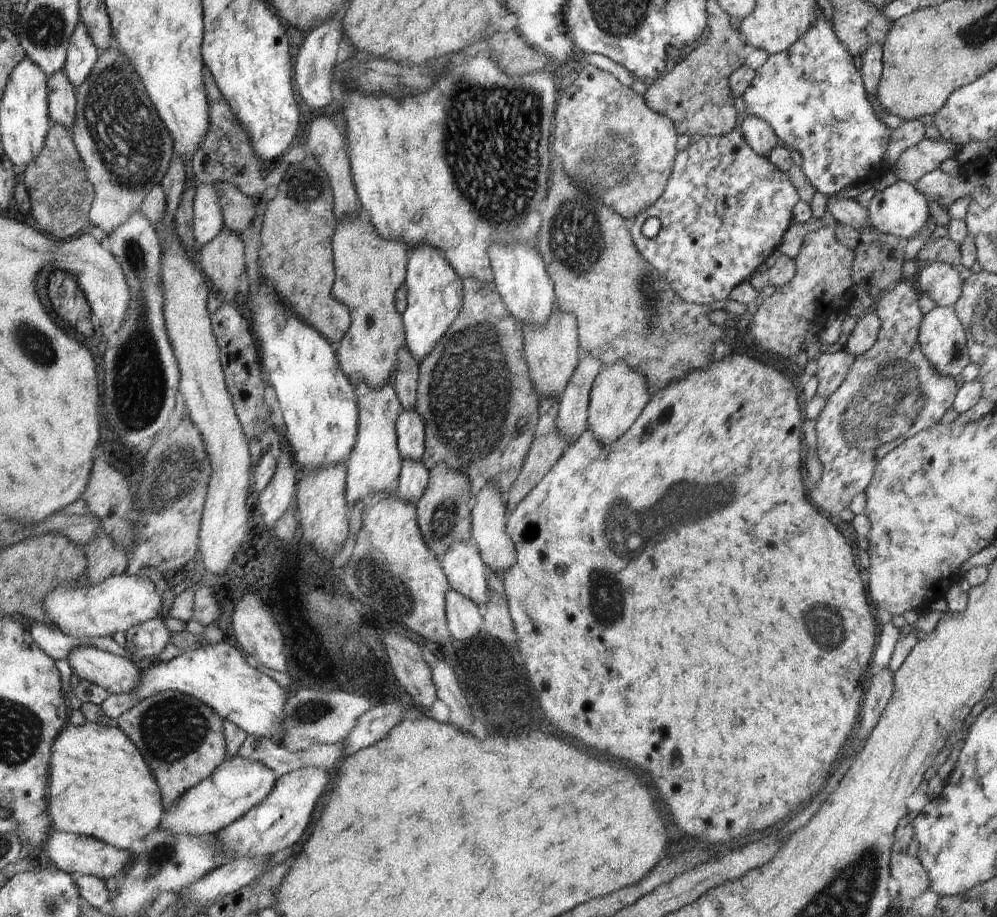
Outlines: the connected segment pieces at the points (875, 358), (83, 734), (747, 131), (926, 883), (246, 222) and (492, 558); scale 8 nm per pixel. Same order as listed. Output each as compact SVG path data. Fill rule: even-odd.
M902 280L876 298L873 311L880 318L881 328L872 348L855 357L854 364L847 368L840 388L830 394L821 413L816 418L816 436L818 460L822 463L823 473L820 481L810 484L808 495L816 508L822 508L828 514L836 516L849 507L852 498L866 490L872 482L876 464L891 450L900 446L908 438L938 424L942 416L953 408L953 402L959 387L954 378L938 374L932 369L926 356L922 354L918 342L920 322L923 312L919 307L919 293L912 281Z
M85 721L82 726L67 723L66 726L57 734L53 740L51 758L50 758L50 796L47 797L49 816L55 826L55 829L60 832L74 833L79 835L86 835L96 840L105 842L110 846L120 848L120 850L128 850L136 840L149 836L155 829L158 829L160 822L163 822L164 807L162 806L162 796L158 790L158 784L152 776L152 771L146 766L146 761L142 758L142 754L138 747L122 732L120 727L106 726L102 722L88 722Z
M747 115L738 129L748 142L748 146L760 156L767 157L780 144L768 122L757 116Z
M898 853L889 866L889 873L900 884L899 893L904 900L914 900L930 888L930 878L918 857Z
M215 182L220 192L218 204L222 210L223 226L230 232L241 235L246 232L256 216L255 200L246 196L241 190L229 182Z
M488 482L474 499L475 505L471 512L471 539L476 541L476 548L480 552L482 562L496 574L503 575L510 570L516 562L516 549L510 536L506 534L507 512L506 505L502 502L502 492L494 482Z

